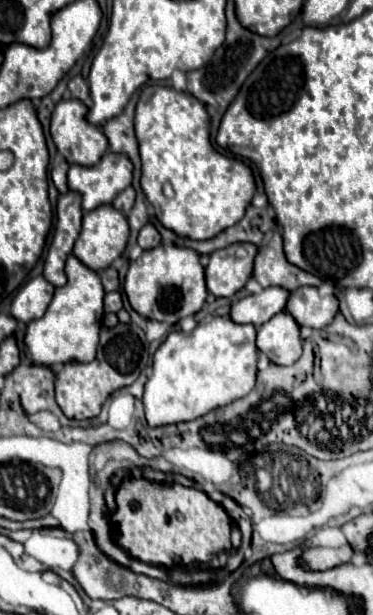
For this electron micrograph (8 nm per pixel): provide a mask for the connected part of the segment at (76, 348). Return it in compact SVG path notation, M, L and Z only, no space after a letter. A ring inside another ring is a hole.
M73 255L67 257L65 275L67 275L67 285L55 291L53 301L49 303L45 315L37 321L27 323L27 333L23 343L33 363L37 365L53 367L71 361L91 363L95 359L95 349L101 331L101 317L103 317L103 295L105 295L103 285L99 281L99 275L87 269Z

